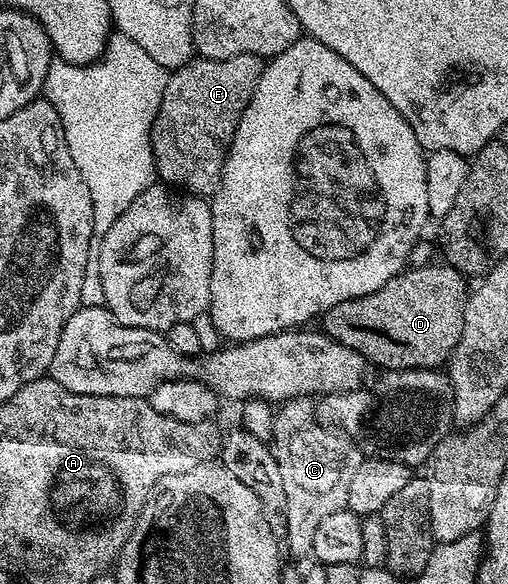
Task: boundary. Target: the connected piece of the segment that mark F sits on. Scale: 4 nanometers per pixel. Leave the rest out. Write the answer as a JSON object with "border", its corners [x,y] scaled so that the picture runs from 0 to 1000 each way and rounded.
{"border":[[[494,91],[457,94],[449,101],[384,96],[368,111],[356,111],[329,130],[323,170],[315,170],[315,190],[295,221],[303,293],[313,312],[333,313],[386,337],[419,339],[431,313],[437,312],[445,260],[453,255],[461,226],[472,211],[472,197],[480,183],[488,183],[504,156],[504,142],[512,135],[518,116],[518,99]]]}

